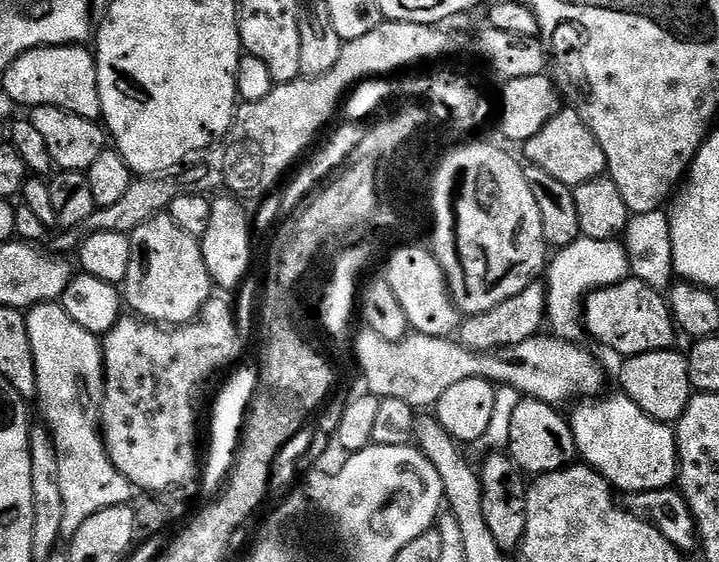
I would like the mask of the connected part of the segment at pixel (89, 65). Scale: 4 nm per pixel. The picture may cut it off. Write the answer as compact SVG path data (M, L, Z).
M53 44L46 48L31 48L29 52L23 52L2 73L2 90L12 99L13 105L28 104L29 109L37 108L45 104L61 108L67 112L78 114L87 120L99 121L100 99L98 98L98 86L96 85L96 58L87 47L79 44Z

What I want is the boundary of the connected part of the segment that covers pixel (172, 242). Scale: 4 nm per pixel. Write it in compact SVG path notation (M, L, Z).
M157 214L130 233L128 245L132 252L122 281L123 303L127 307L129 304L137 317L157 326L179 326L193 321L209 303L208 295L214 292L202 262L199 239L187 236L167 214Z

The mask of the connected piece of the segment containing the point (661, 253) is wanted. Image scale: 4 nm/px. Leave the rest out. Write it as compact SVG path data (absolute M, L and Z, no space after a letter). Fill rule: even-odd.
M663 211L637 212L629 219L622 231L622 241L624 248L619 243L619 239L611 240L585 240L577 238L572 243L567 244L565 248L559 249L555 253L556 257L549 259L546 264L546 273L548 272L548 284L546 283L546 324L552 328L551 335L560 337L561 340L579 341L582 336L582 297L598 288L604 288L606 285L616 283L625 279L631 273L633 277L642 282L646 282L651 288L664 290L669 287L674 276L672 267L672 247L669 244L668 218Z

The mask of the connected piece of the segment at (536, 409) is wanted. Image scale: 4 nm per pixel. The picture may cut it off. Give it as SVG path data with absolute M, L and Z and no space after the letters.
M531 398L517 399L509 414L509 440L507 455L513 465L524 472L543 474L559 468L567 468L574 456L574 445L569 423L559 416L553 405Z

